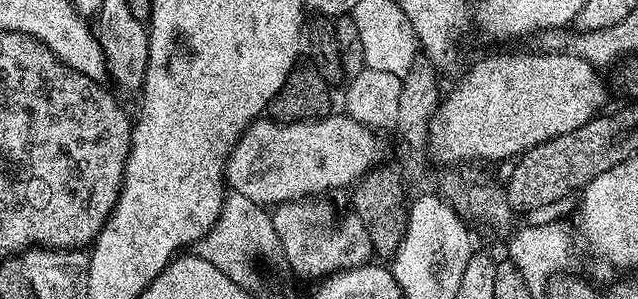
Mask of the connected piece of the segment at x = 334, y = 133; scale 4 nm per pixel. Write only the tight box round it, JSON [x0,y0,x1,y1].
[225,115,382,207]

